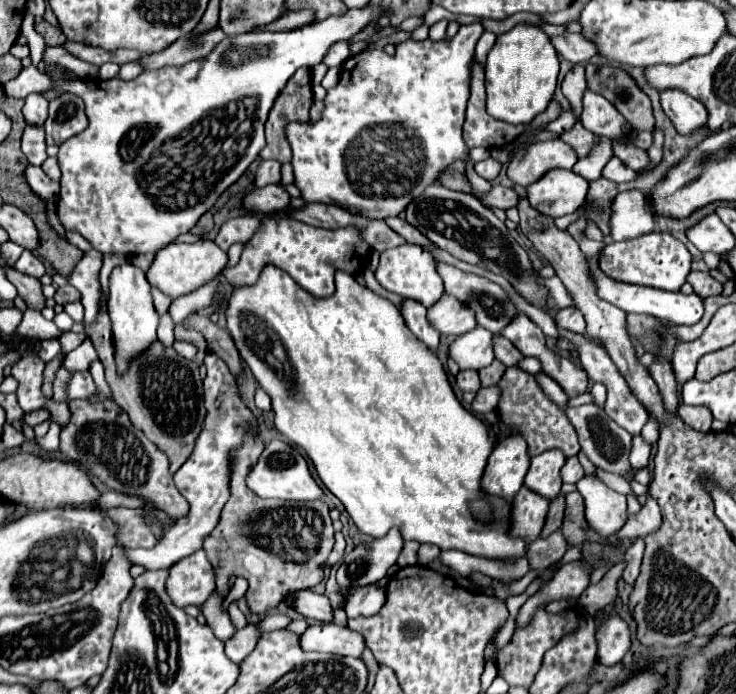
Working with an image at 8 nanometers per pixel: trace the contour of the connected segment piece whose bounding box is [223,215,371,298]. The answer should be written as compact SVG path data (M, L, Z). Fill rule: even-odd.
M278 215L266 216L260 228L253 234L253 238L249 242L245 242L241 260L233 266L233 268L225 268L223 270L223 278L233 286L253 286L261 274L261 270L269 264L285 270L303 290L307 290L311 296L315 298L327 298L335 292L335 284L333 284L333 276L337 270L343 270L351 276L361 274L367 264L369 264L369 254L371 254L371 246L361 238L361 230L357 226L345 226L339 230L321 230L319 227L310 225L294 225L292 219L284 219Z

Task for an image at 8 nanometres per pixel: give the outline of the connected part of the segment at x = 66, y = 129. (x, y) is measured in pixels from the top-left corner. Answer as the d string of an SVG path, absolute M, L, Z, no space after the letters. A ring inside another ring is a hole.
M65 94L49 102L49 118L45 122L47 146L61 146L67 138L87 128L85 106L75 94Z

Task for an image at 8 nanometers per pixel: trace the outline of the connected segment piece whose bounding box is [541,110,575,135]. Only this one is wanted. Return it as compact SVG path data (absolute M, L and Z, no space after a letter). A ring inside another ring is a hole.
M567 110L567 112L563 112L557 120L553 120L553 122L549 122L549 124L545 124L541 130L549 130L561 135L565 131L571 130L573 127L573 122L575 122L573 112L571 112L571 110Z

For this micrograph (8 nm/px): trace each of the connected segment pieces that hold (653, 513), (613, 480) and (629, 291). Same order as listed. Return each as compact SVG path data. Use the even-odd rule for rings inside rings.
M647 492L647 502L643 504L643 508L637 512L637 514L631 514L627 524L621 528L617 537L620 540L633 540L633 538L639 538L639 536L645 536L645 534L651 534L653 530L657 530L657 526L661 524L661 514L659 514L659 506L657 502L649 496Z
M600 468L596 469L596 474L601 480L603 480L603 482L605 482L605 484L607 484L607 486L609 486L616 492L619 492L624 495L634 495L629 482L627 482L621 476L605 472Z
M591 268L591 278L597 290L597 296L605 302L611 302L613 306L625 310L625 312L637 312L637 314L649 314L661 320L667 320L671 324L695 324L703 316L703 300L697 294L683 294L683 292L665 292L659 288L639 286L639 284L627 284L613 280L605 276L599 268Z

